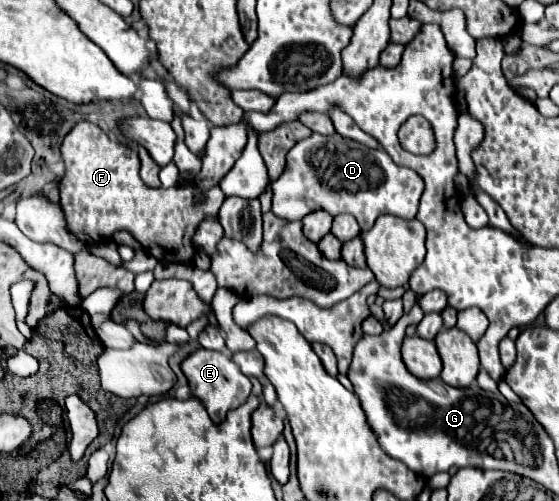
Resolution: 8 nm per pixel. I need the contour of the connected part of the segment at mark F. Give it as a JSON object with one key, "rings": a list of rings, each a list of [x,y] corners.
{"rings":[[[81,121],[75,125],[73,131],[67,133],[65,141],[61,143],[61,155],[65,161],[65,177],[57,183],[59,187],[59,205],[63,209],[63,217],[67,221],[67,229],[83,243],[93,245],[99,239],[111,237],[115,231],[125,229],[135,235],[135,239],[161,263],[189,263],[193,259],[195,247],[191,247],[193,233],[199,225],[199,221],[207,215],[217,215],[225,195],[219,187],[211,189],[205,195],[205,201],[201,205],[193,205],[195,187],[193,185],[179,185],[169,189],[151,189],[147,187],[139,177],[139,157],[137,151],[111,141],[95,123]]]}

